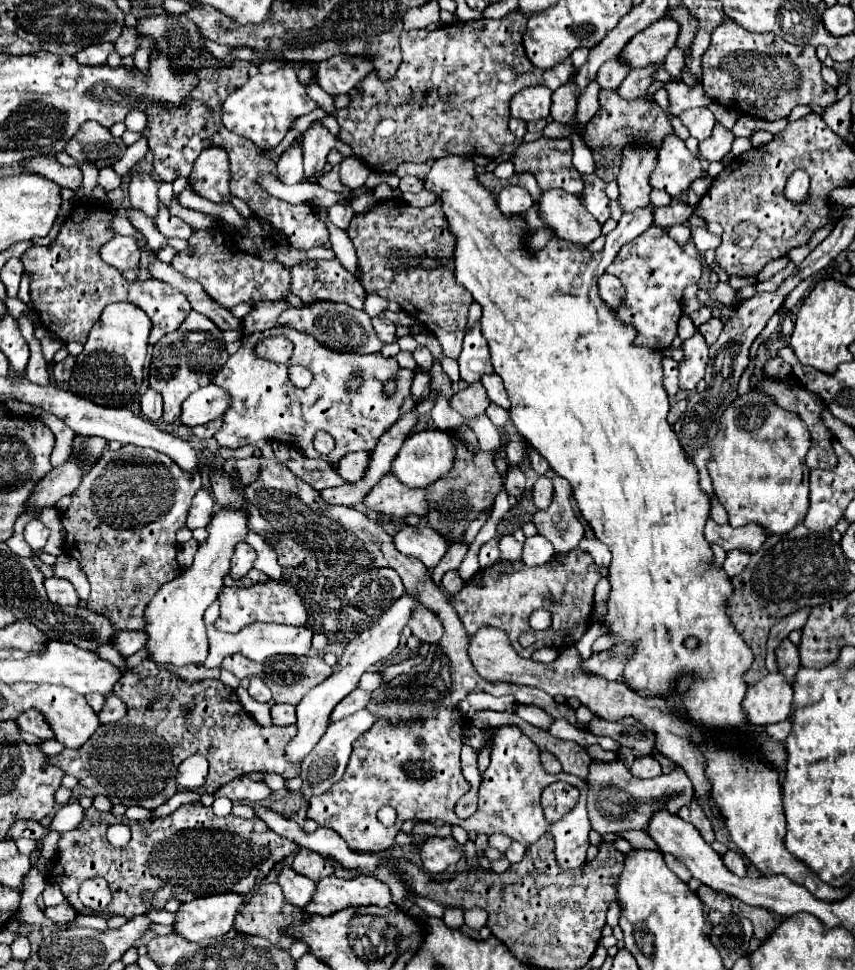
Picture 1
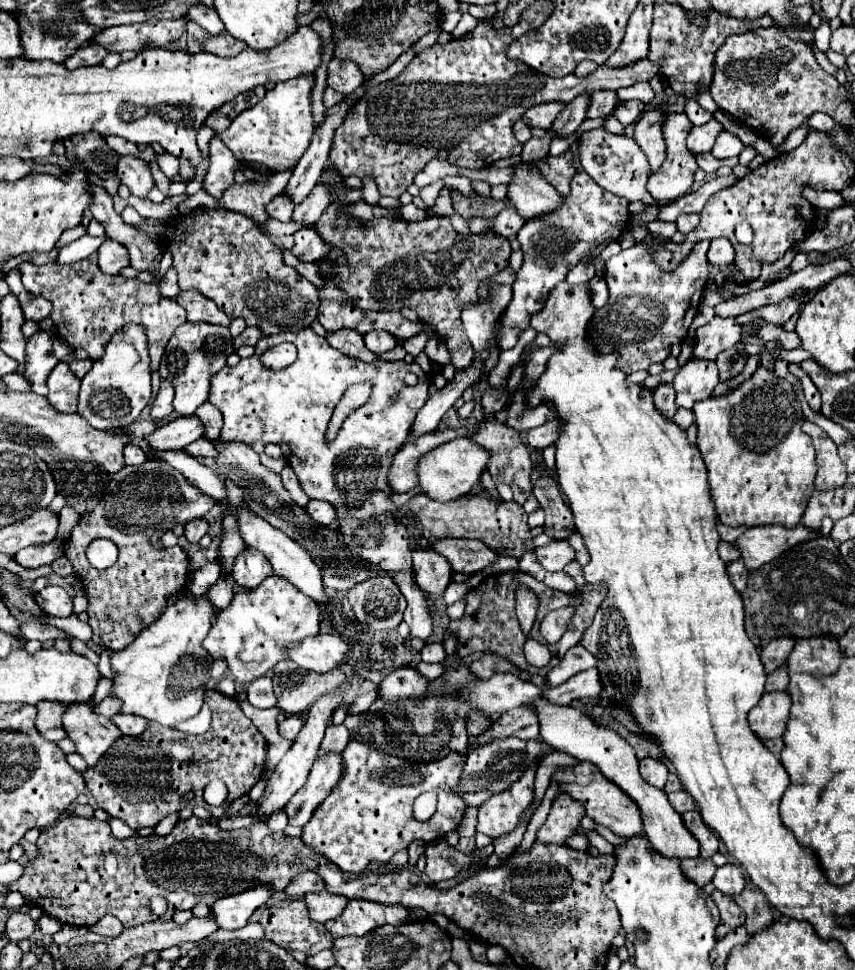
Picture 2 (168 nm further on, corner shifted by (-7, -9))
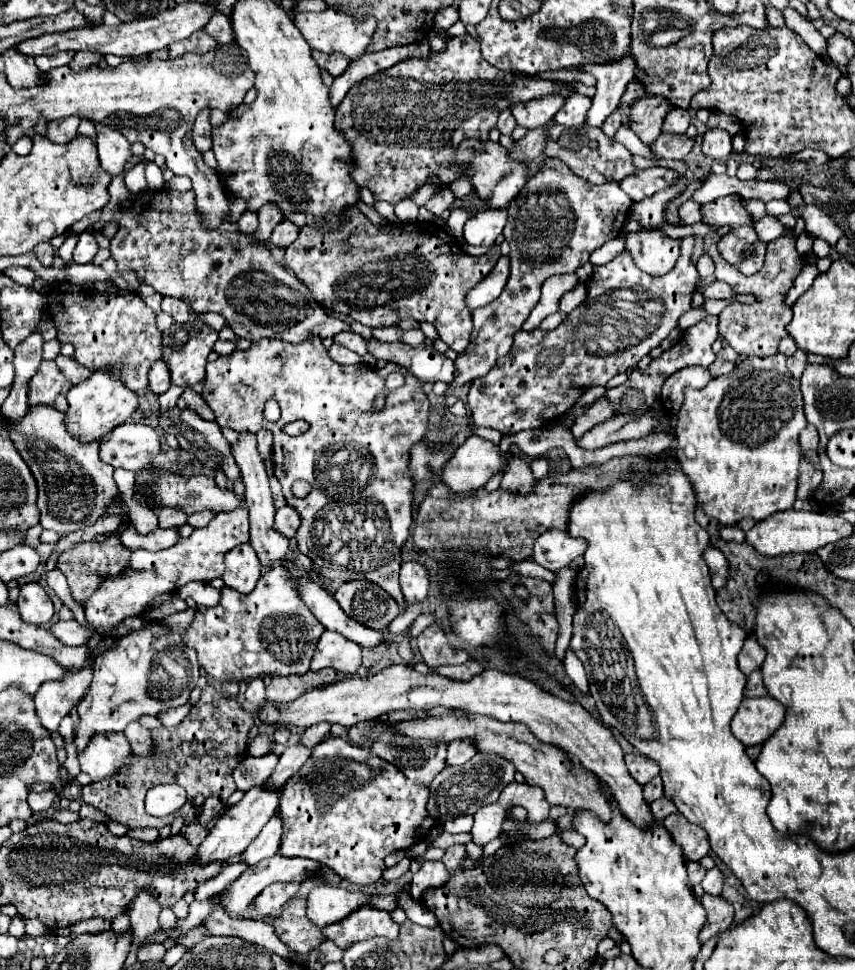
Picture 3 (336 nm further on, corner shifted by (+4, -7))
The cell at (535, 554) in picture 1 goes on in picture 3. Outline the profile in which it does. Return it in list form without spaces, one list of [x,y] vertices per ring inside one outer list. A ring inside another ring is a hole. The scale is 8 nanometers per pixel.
[[[550,529],[534,541],[532,559],[550,571],[556,571],[560,567],[566,567],[572,559],[576,559],[584,551],[586,541],[572,539],[566,531]]]

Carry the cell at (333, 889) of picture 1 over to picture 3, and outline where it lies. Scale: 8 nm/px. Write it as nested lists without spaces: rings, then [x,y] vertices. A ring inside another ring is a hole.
[[[364,905],[354,913],[350,913],[348,917],[344,917],[342,921],[326,925],[322,933],[326,935],[326,939],[332,939],[340,949],[346,949],[348,945],[362,939],[372,939],[372,937],[394,939],[398,937],[398,929],[400,927],[392,921],[388,911]]]

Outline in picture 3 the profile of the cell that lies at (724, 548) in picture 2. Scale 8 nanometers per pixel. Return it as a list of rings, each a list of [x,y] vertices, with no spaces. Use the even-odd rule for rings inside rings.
[[[722,527],[720,529],[720,537],[724,541],[734,541],[734,543],[742,543],[744,541],[744,531],[740,531],[738,527]]]

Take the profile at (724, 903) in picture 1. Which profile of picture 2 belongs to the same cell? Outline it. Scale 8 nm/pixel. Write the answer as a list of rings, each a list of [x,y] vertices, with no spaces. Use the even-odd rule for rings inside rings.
[[[713,891],[711,897],[713,897],[713,901],[717,903],[717,907],[719,907],[719,911],[721,911],[721,921],[723,921],[723,923],[727,923],[727,925],[731,925],[731,927],[739,927],[739,925],[745,923],[745,913],[743,913],[743,909],[735,903],[733,897],[729,897],[729,895],[721,893],[721,891]]]

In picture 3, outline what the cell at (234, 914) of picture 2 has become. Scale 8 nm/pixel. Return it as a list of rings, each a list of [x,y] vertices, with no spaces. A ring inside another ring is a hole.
[[[274,855],[266,861],[260,861],[254,867],[248,867],[236,881],[232,881],[220,895],[220,905],[226,913],[238,915],[262,893],[264,887],[276,881],[304,881],[314,869],[322,869],[316,861],[306,859],[288,859]]]

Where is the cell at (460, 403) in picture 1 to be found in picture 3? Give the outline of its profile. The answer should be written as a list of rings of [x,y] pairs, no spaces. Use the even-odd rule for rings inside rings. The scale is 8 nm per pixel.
[[[512,453],[512,457],[508,457],[508,467],[504,471],[500,487],[508,491],[528,493],[532,491],[532,485],[534,485],[534,475],[530,471],[530,463],[522,455]]]

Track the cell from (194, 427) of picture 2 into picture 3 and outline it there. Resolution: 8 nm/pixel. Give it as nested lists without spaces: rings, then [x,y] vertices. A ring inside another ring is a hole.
[[[124,423],[112,429],[100,445],[102,461],[112,467],[124,467],[130,471],[150,469],[154,457],[162,449],[162,433],[150,425]]]

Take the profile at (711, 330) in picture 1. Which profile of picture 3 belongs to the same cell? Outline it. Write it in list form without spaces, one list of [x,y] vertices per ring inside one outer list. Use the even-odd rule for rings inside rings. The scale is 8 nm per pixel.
[[[710,315],[706,319],[702,319],[700,323],[688,327],[682,337],[668,349],[664,351],[660,357],[652,359],[652,363],[646,369],[634,369],[630,373],[630,377],[618,385],[606,391],[606,395],[610,397],[610,401],[614,401],[614,407],[618,409],[618,413],[630,413],[630,415],[642,415],[650,405],[654,405],[660,397],[660,389],[662,383],[676,373],[678,369],[690,367],[690,365],[700,365],[700,367],[710,367],[710,363],[714,363],[716,355],[712,353],[712,343],[718,339],[718,317]]]

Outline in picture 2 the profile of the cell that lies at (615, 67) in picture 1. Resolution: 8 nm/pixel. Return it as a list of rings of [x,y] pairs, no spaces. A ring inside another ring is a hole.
[[[595,91],[591,95],[591,101],[589,101],[587,119],[609,115],[613,111],[615,103],[617,103],[617,93],[615,91]]]

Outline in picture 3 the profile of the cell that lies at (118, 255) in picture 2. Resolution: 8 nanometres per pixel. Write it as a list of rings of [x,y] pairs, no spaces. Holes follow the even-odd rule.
[[[88,231],[80,233],[78,245],[74,249],[74,263],[82,263],[82,265],[92,263],[96,253],[98,253],[98,241],[96,241],[96,237],[92,233],[88,233]]]

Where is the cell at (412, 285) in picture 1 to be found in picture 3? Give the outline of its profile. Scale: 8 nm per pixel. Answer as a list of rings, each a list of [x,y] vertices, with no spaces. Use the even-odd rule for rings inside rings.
[[[358,207],[346,209],[346,221],[340,223],[336,229],[316,229],[312,225],[302,227],[298,239],[286,249],[286,265],[294,271],[294,275],[308,285],[312,297],[334,311],[346,313],[352,319],[360,321],[366,327],[388,327],[396,325],[402,317],[414,317],[416,321],[428,321],[436,327],[440,339],[448,345],[448,349],[456,351],[458,355],[464,353],[470,337],[470,313],[464,305],[466,291],[474,287],[480,277],[486,277],[496,261],[500,259],[500,251],[490,249],[486,255],[468,255],[454,237],[446,233],[446,229],[438,225],[420,225],[420,223],[406,223],[416,227],[400,227],[392,223],[384,223],[376,227]],[[442,245],[448,245],[448,251],[442,253]],[[426,295],[426,301],[422,301]]]

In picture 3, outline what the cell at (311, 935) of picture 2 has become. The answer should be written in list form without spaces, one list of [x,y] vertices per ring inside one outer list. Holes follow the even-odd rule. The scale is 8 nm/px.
[[[294,897],[284,909],[282,915],[272,919],[270,923],[278,935],[278,939],[290,947],[294,953],[310,953],[312,949],[318,949],[326,937],[322,935],[322,929],[318,929],[312,921],[306,917],[306,899]]]

